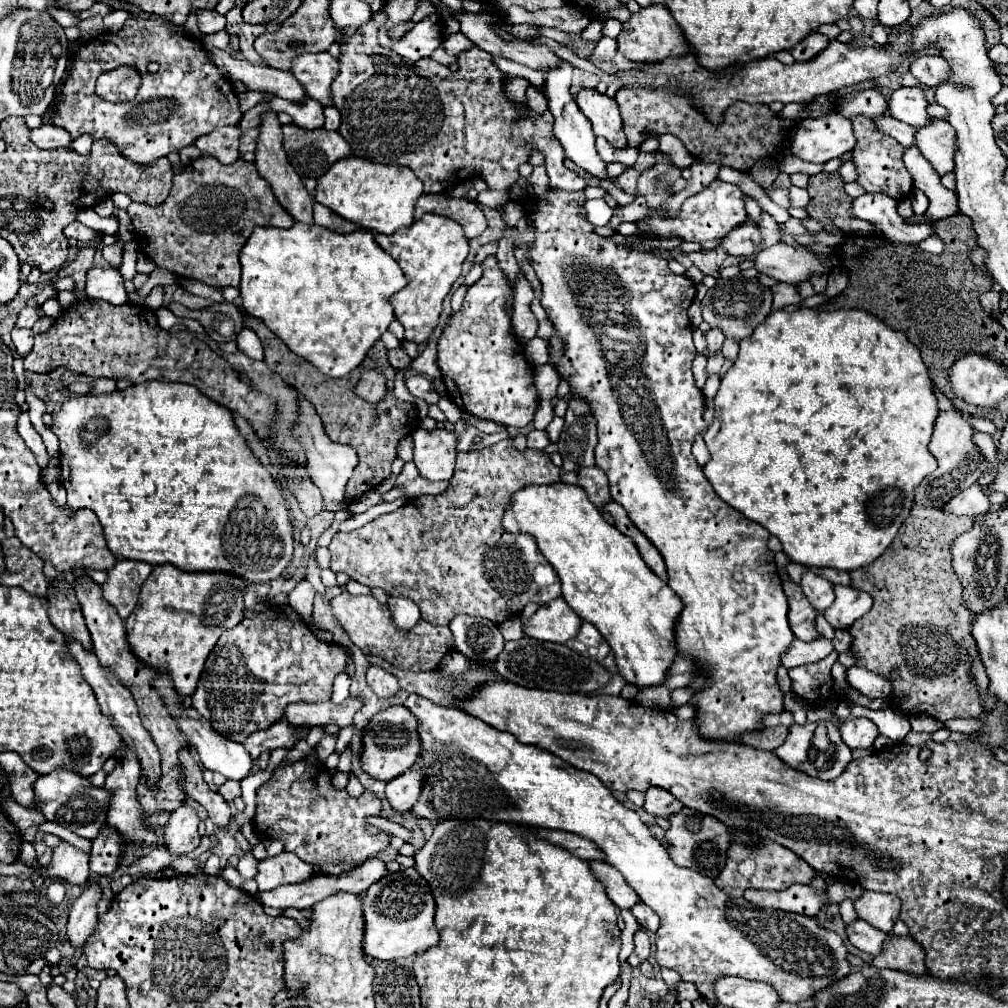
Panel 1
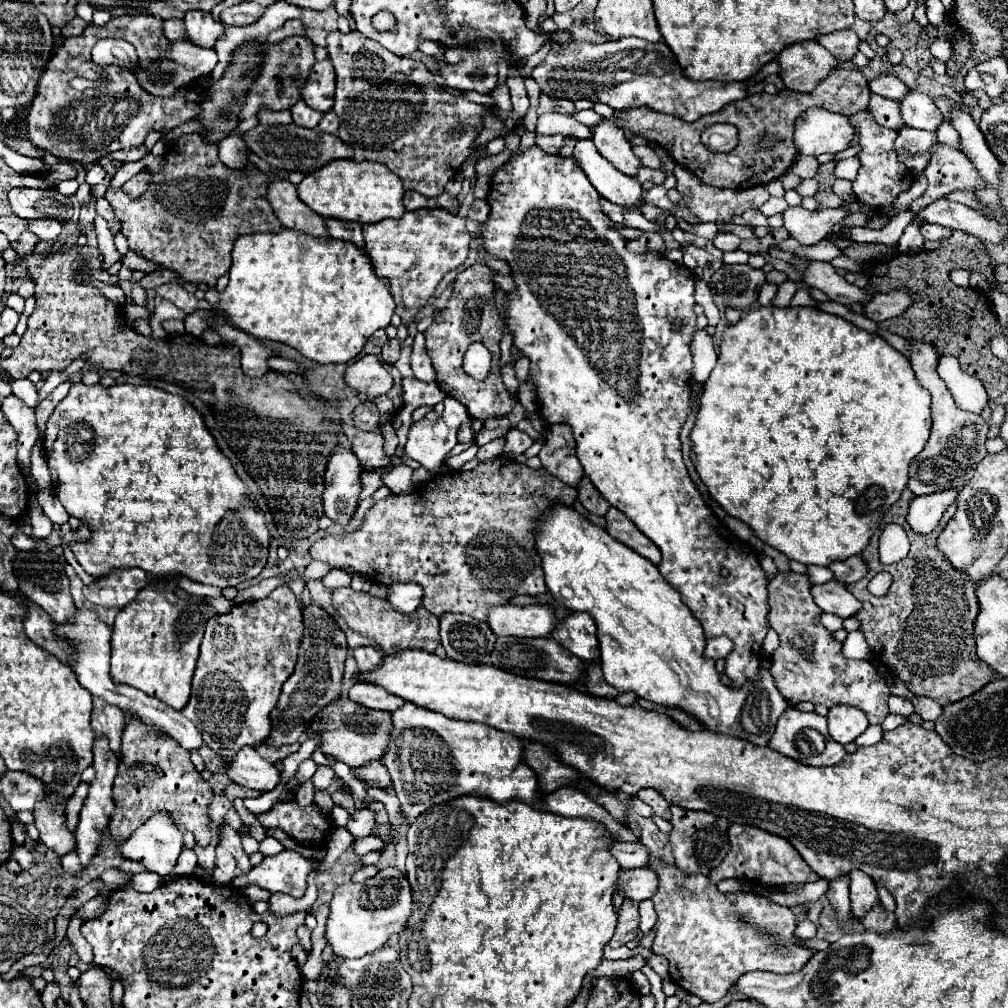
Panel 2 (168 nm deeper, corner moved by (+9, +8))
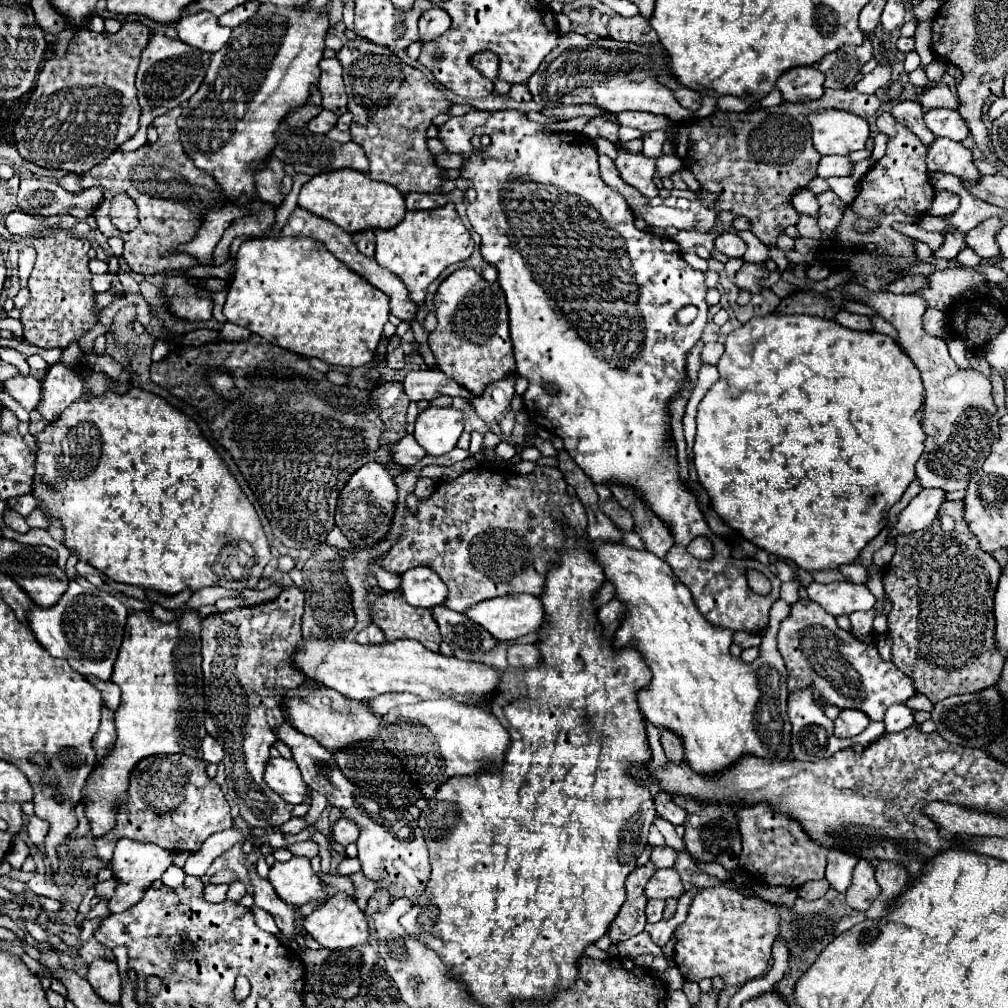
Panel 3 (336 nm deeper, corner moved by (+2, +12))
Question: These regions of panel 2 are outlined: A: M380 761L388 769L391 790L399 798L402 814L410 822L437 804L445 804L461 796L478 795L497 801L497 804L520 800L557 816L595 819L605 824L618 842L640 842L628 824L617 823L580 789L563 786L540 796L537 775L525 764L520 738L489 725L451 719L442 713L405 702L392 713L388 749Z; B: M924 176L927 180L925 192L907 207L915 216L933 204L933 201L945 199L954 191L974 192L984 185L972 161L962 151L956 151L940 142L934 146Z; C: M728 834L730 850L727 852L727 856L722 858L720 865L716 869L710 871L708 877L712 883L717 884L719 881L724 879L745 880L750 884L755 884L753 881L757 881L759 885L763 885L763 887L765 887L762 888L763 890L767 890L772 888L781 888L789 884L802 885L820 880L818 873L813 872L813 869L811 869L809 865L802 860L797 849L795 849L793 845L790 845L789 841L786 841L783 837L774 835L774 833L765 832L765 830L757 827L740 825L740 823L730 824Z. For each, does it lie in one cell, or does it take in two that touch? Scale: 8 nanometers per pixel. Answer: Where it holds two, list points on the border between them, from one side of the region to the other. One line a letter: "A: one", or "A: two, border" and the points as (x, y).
A: one
B: one
C: one

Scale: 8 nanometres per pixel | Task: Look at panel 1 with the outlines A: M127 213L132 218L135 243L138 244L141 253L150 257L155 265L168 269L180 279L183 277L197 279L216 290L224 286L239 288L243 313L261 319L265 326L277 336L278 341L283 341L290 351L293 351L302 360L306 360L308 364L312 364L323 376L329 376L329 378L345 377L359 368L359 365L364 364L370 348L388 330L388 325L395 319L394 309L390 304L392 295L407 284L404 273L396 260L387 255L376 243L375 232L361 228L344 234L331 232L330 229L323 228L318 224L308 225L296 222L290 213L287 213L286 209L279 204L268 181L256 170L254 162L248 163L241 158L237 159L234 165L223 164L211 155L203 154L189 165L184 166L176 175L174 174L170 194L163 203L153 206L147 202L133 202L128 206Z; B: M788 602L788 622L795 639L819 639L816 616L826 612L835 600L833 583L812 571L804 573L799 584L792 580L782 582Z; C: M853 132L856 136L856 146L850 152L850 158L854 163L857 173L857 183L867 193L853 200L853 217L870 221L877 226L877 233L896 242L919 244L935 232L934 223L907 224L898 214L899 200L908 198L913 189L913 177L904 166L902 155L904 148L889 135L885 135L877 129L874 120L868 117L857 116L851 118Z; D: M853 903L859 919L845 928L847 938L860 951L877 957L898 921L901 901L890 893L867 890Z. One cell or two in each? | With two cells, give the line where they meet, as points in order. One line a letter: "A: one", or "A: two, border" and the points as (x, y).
A: two, border (297, 222), (288, 227), (257, 225), (252, 230), (238, 254), (240, 266), (239, 287)
B: two, border (799, 584), (803, 594), (818, 613)
C: two, border (867, 192), (881, 191), (898, 200)
D: two, border (859, 918), (874, 926), (889, 934)

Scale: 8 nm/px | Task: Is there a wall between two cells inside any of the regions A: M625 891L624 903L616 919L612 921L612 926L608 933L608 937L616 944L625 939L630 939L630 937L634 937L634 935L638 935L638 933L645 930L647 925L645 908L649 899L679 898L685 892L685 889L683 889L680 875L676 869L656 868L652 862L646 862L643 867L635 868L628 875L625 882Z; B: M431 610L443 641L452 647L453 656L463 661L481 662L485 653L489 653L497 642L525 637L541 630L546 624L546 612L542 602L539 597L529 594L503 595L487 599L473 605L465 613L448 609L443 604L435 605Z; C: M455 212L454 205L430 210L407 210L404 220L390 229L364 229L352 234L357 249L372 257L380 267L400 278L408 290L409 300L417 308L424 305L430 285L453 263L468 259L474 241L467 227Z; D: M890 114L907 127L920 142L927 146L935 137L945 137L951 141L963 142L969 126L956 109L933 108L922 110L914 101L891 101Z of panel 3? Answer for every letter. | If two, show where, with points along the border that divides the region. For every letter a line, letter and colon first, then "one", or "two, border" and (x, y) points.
A: two, border (656, 868), (643, 887), (644, 896), (648, 900)
B: two, border (465, 613), (485, 628), (497, 641)
C: two, border (374, 230), (374, 244), (373, 257)
D: two, border (923, 110), (923, 122), (935, 136)

